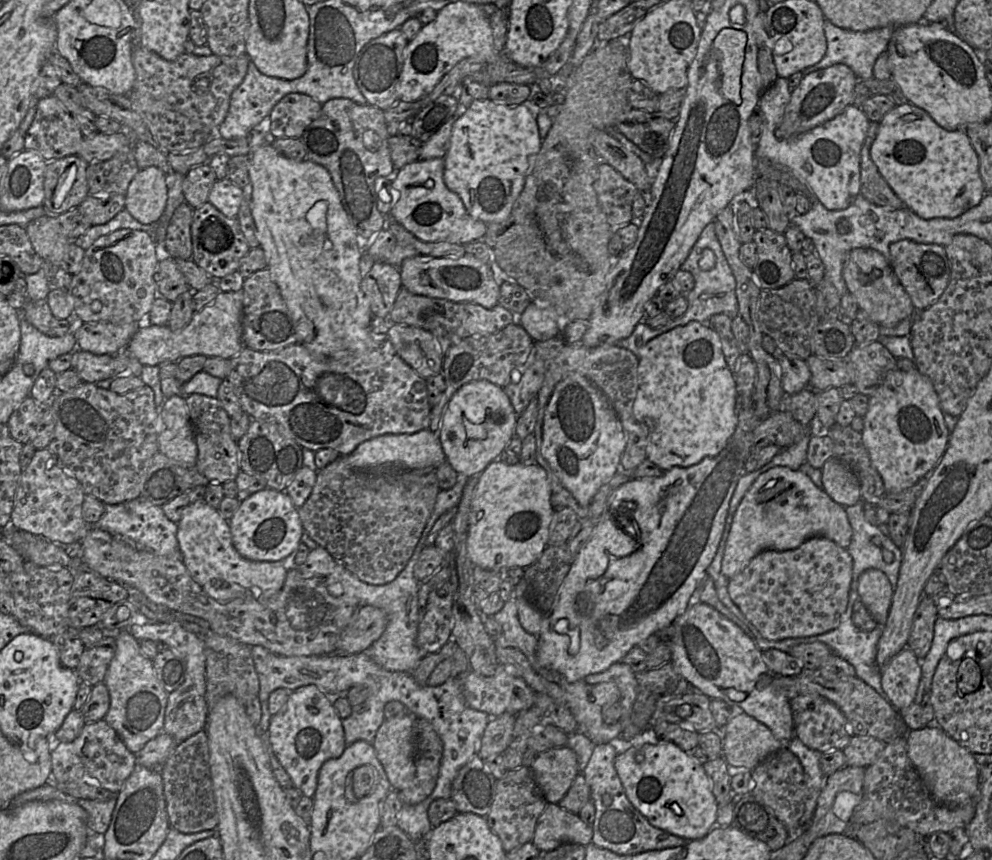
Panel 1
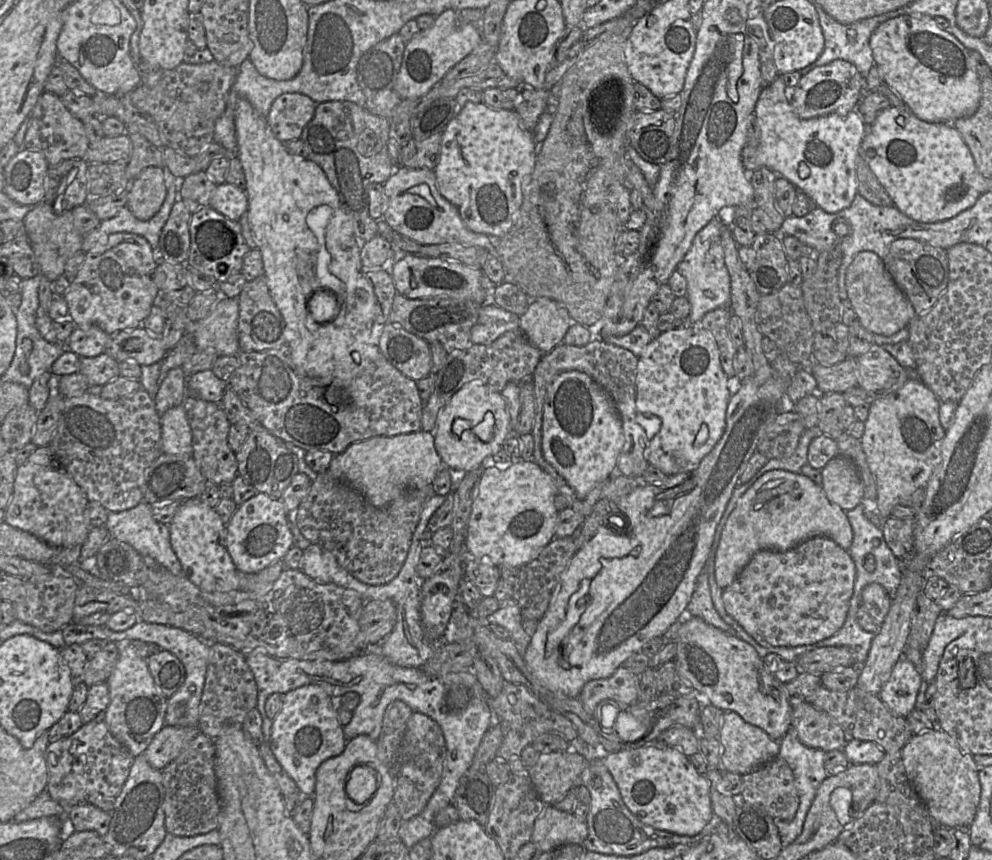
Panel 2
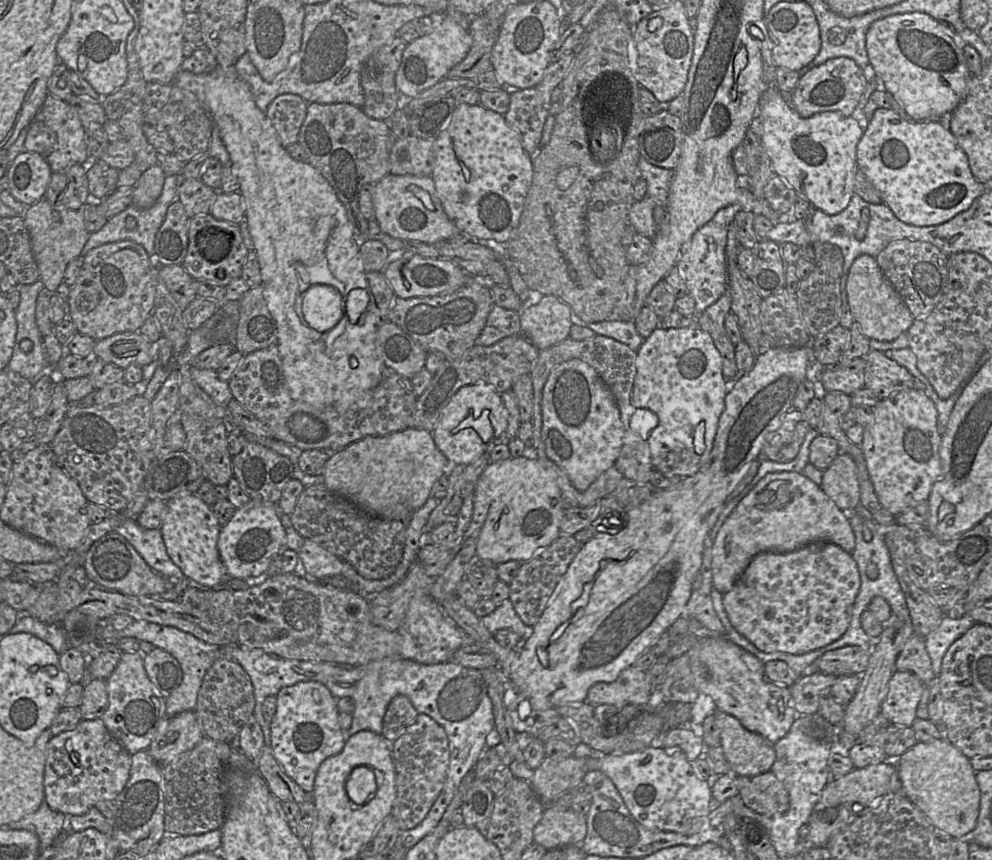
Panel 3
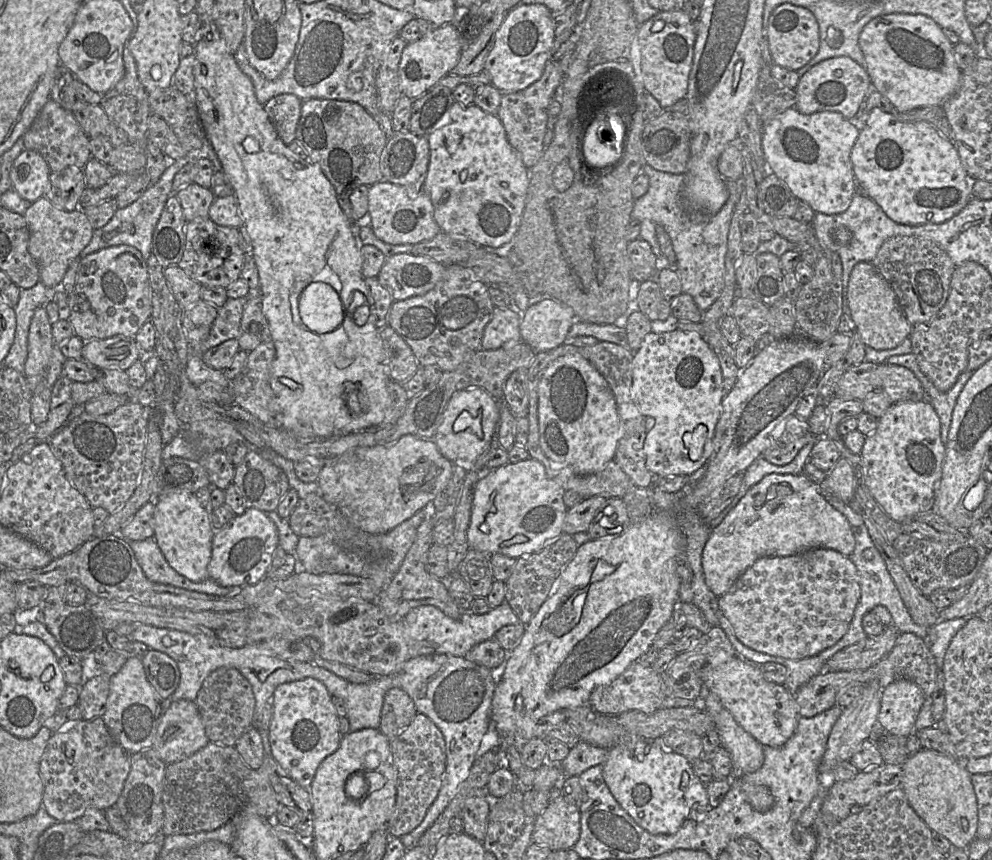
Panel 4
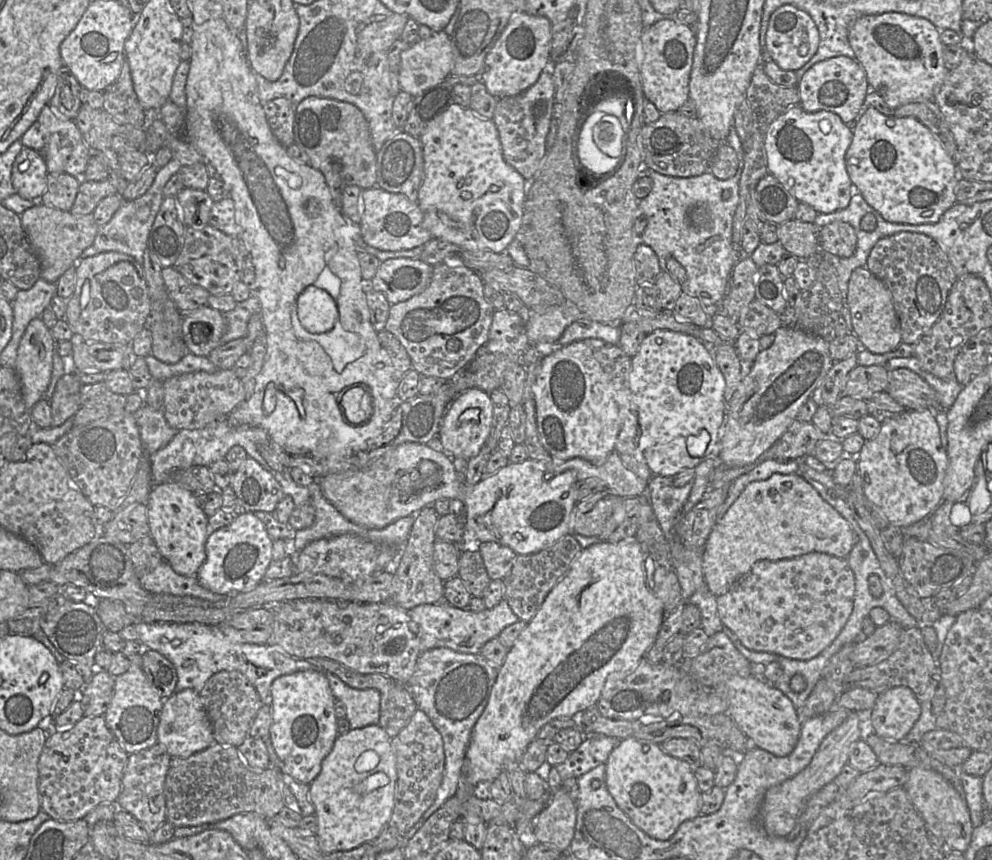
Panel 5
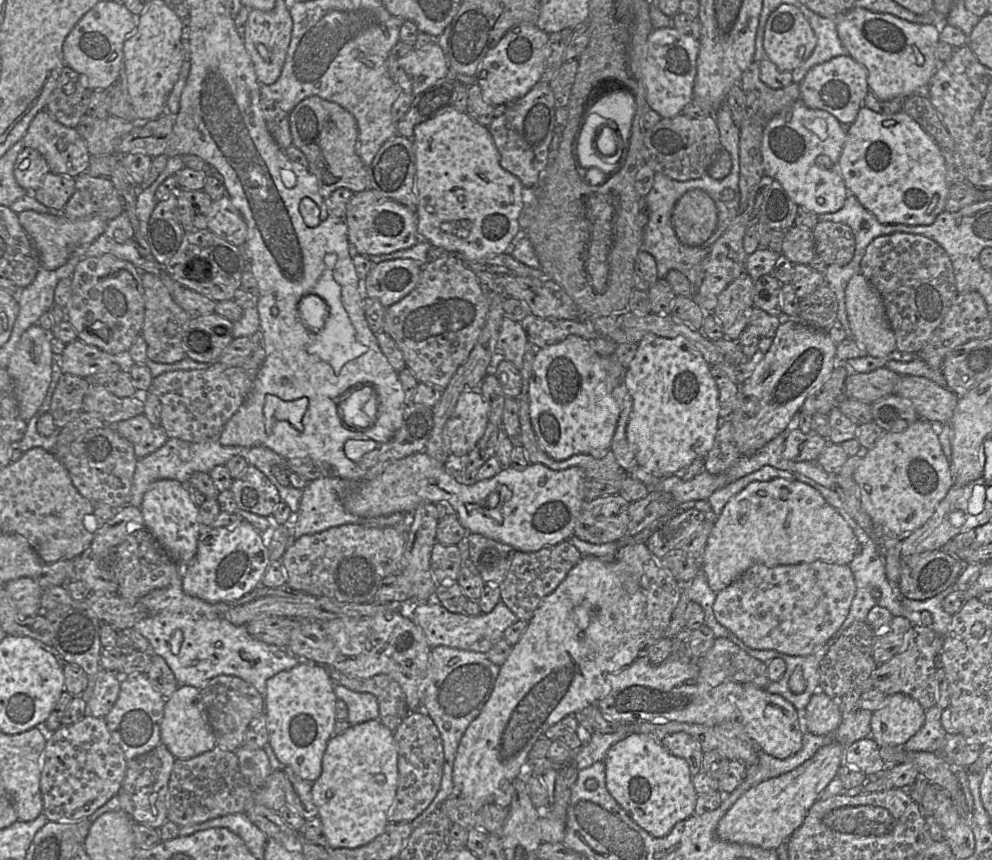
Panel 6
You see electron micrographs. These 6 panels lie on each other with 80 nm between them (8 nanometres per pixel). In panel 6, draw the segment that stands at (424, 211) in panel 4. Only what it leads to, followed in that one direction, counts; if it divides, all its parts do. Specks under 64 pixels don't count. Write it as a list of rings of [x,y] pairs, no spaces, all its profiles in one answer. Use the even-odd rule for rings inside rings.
[[[372,189],[352,196],[346,206],[344,221],[348,229],[348,240],[355,254],[389,254],[408,249],[421,240],[417,231],[417,214]]]

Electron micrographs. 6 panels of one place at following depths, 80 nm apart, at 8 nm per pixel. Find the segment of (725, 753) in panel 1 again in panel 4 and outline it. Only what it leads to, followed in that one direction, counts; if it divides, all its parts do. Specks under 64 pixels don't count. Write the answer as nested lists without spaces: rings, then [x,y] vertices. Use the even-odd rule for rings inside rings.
[[[711,691],[706,698],[706,711],[709,712],[715,722],[715,728],[718,730],[721,739],[721,746],[727,749],[731,755],[734,769],[731,772],[731,778],[757,771],[764,762],[763,745],[744,730],[733,715],[722,705],[719,697]]]

